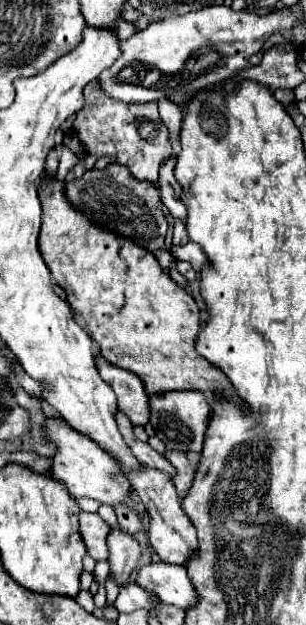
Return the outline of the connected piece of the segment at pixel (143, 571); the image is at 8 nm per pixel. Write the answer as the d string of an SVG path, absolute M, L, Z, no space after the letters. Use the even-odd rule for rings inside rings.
M149 563L137 571L137 585L145 591L155 591L155 595L169 605L187 609L197 603L197 593L187 577L185 567L173 567L171 563Z

